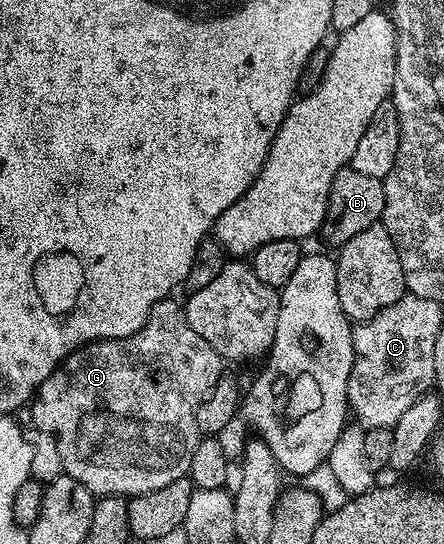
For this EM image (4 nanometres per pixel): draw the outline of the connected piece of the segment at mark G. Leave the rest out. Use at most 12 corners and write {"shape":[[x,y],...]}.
{"shape":[[165,298],[29,403],[95,496],[190,473],[222,355]]}

